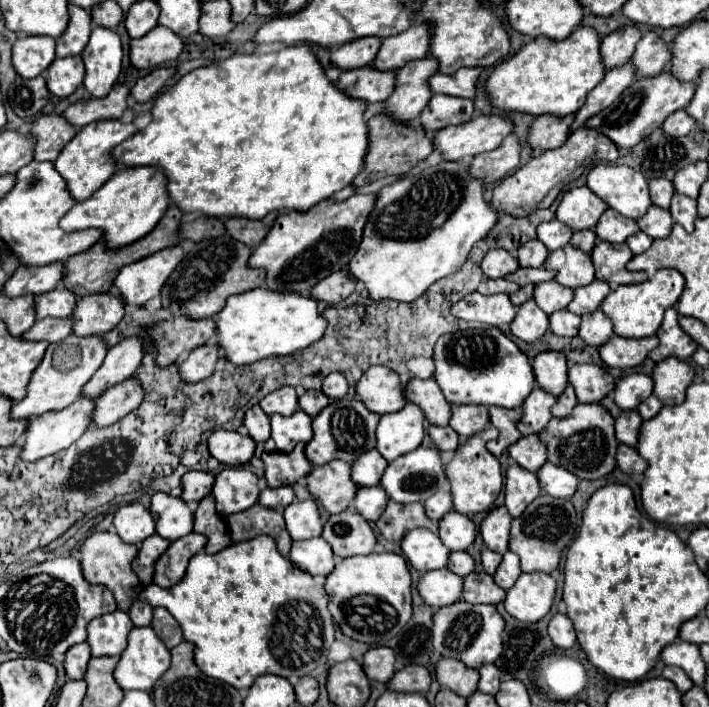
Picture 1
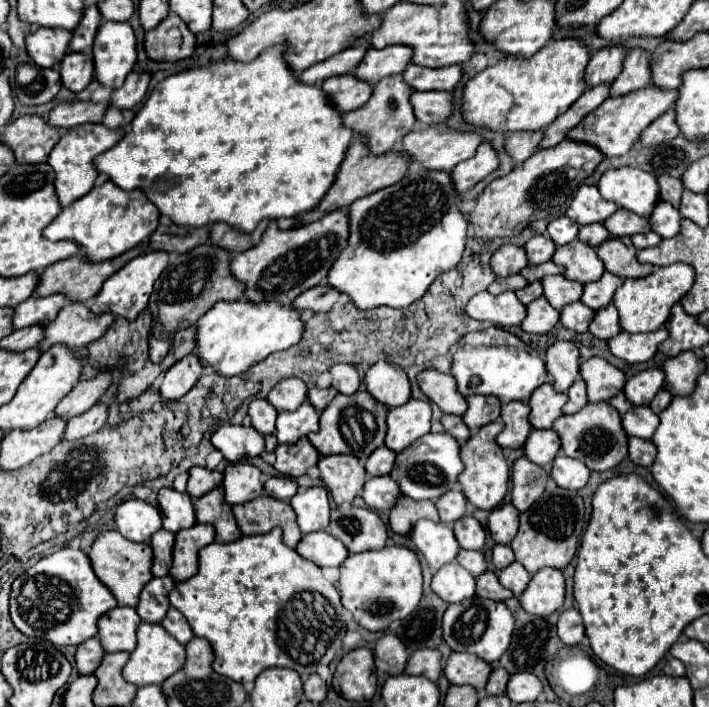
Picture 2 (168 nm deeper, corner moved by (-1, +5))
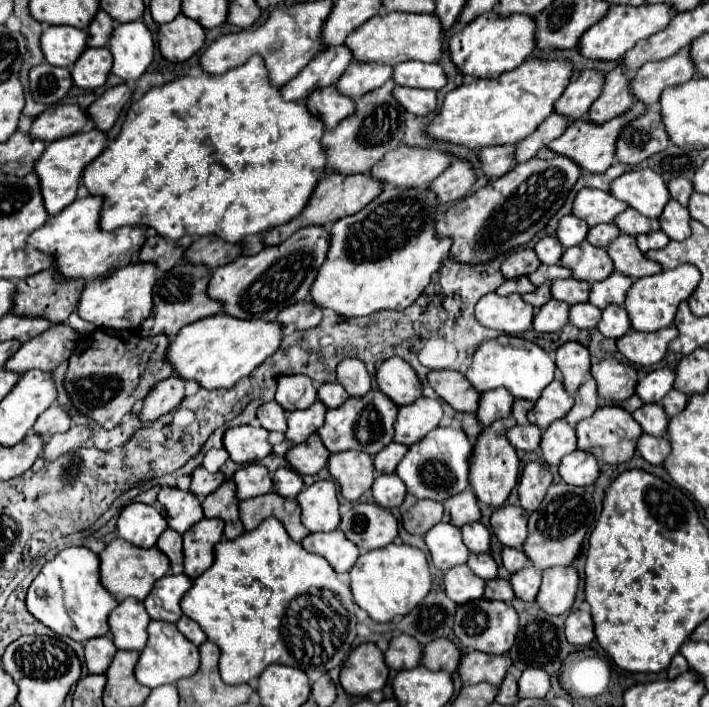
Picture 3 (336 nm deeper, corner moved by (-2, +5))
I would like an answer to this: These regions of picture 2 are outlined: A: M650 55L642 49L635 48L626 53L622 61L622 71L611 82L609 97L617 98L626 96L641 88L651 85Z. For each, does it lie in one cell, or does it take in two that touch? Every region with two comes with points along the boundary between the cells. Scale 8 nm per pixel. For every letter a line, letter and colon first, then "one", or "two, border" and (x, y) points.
A: one

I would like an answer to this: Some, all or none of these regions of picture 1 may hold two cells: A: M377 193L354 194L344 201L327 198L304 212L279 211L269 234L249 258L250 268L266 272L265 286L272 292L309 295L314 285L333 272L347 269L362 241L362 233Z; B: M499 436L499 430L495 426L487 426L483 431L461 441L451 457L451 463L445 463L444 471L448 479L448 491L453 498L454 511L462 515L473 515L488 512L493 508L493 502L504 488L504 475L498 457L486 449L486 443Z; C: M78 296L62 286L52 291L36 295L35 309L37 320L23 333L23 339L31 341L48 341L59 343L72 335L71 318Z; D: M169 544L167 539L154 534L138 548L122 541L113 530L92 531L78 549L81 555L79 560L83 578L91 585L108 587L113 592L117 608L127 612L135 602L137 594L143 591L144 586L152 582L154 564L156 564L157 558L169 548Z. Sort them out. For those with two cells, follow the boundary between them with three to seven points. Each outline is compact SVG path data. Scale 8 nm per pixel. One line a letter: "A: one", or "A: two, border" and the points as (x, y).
A: one
B: one
C: two, border (70, 319), (67, 316), (51, 317), (47, 315), (37, 320)
D: two, border (138, 548), (131, 562), (131, 570), (144, 585)

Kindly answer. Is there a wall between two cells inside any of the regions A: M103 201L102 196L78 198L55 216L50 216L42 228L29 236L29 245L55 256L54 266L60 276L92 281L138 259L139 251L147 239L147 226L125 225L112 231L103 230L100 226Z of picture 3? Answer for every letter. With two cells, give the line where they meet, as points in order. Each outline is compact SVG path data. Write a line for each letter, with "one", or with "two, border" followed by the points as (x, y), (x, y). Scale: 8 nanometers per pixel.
A: one

